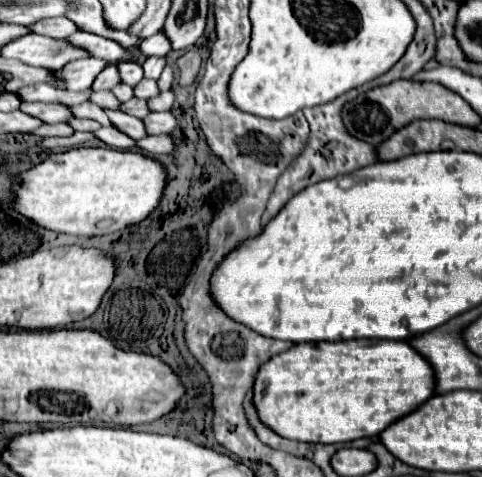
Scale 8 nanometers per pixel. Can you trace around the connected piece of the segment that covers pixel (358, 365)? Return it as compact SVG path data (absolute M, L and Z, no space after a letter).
M356 339L352 343L302 343L262 363L254 377L254 397L258 419L276 435L304 443L344 443L360 437L380 435L390 423L408 415L434 395L434 371L408 343L388 343L388 339Z

